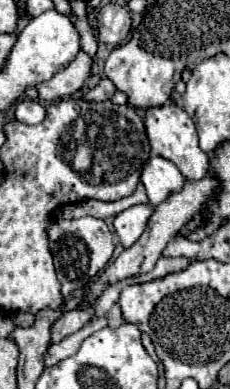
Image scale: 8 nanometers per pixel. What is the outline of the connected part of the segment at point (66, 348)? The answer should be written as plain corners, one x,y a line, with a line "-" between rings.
96,319
96,321
88,323
88,325
84,325
84,327
82,327
80,331
76,331
74,335
62,339
60,343
50,345
48,351
46,351
46,357
44,357
46,367
52,367
52,365
56,365
58,361
74,355
74,353
78,351
80,343
82,343
86,337
90,337
94,331
98,331
98,329
102,329
102,327
106,327
106,325
108,325
108,319

